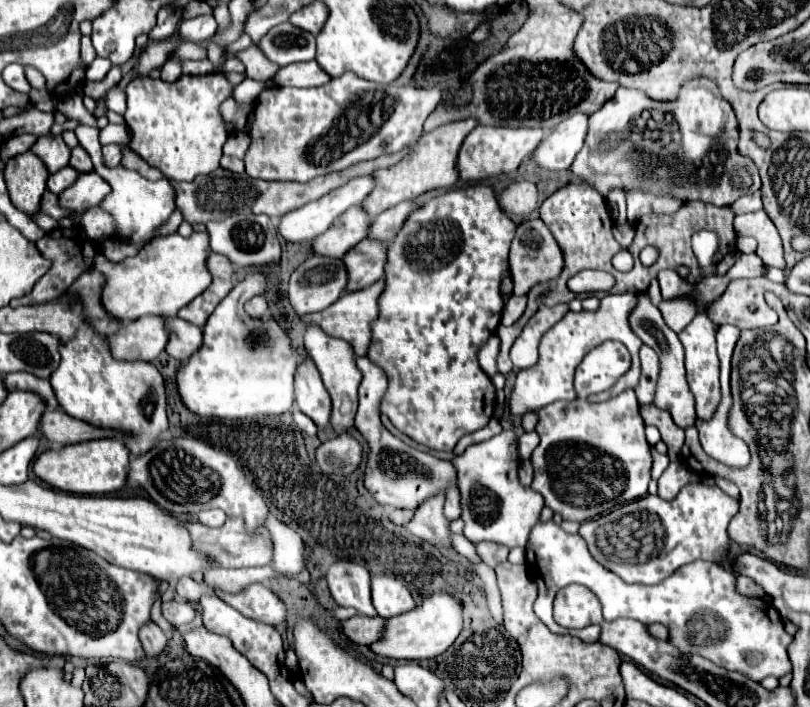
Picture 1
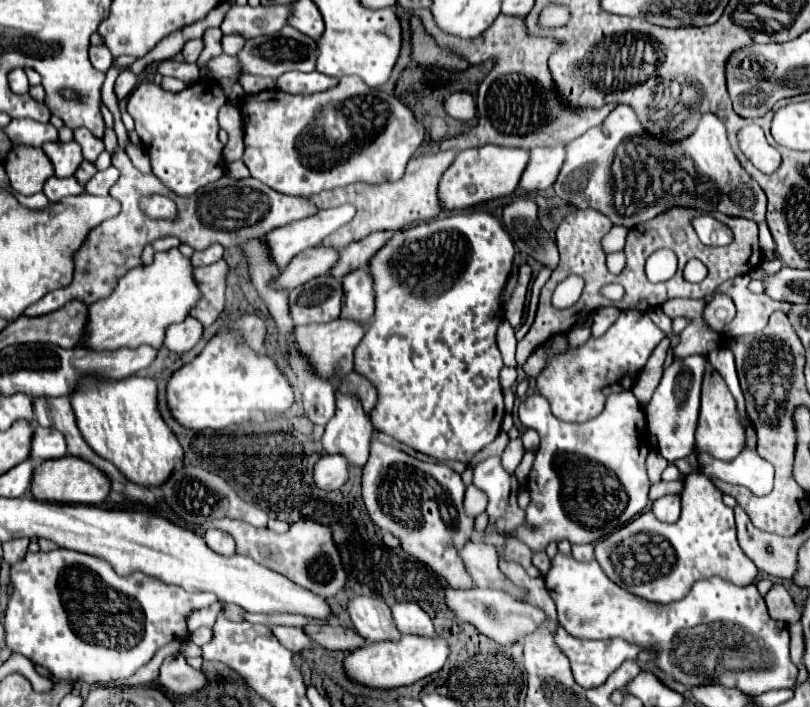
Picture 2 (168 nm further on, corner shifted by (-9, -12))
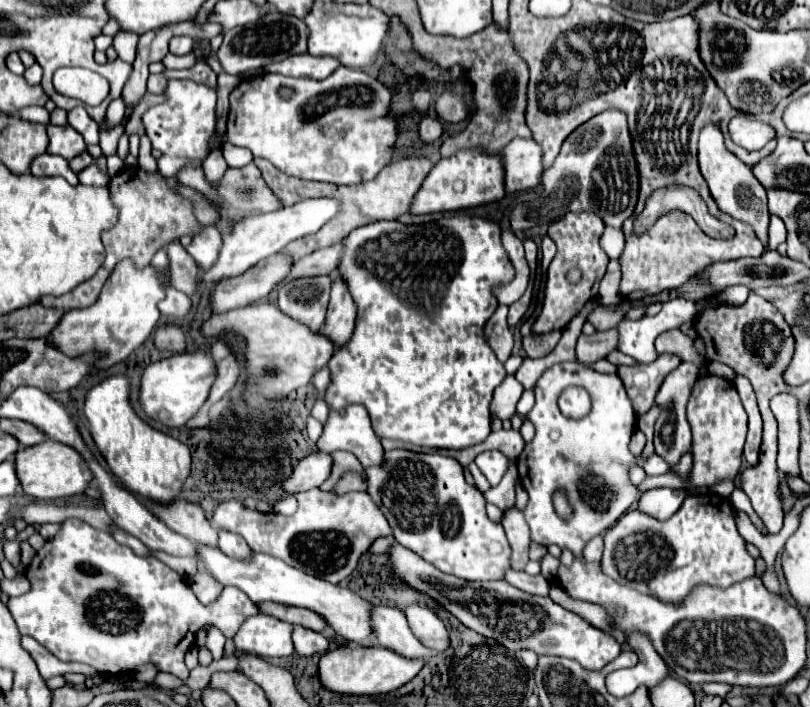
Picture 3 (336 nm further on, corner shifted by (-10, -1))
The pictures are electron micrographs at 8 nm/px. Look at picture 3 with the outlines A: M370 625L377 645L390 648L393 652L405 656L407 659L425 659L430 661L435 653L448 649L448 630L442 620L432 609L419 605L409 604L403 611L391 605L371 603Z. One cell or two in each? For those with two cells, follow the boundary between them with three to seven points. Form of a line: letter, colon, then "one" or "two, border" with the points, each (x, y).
A: two, border (403, 610), (408, 627), (413, 635), (426, 647), (435, 652)

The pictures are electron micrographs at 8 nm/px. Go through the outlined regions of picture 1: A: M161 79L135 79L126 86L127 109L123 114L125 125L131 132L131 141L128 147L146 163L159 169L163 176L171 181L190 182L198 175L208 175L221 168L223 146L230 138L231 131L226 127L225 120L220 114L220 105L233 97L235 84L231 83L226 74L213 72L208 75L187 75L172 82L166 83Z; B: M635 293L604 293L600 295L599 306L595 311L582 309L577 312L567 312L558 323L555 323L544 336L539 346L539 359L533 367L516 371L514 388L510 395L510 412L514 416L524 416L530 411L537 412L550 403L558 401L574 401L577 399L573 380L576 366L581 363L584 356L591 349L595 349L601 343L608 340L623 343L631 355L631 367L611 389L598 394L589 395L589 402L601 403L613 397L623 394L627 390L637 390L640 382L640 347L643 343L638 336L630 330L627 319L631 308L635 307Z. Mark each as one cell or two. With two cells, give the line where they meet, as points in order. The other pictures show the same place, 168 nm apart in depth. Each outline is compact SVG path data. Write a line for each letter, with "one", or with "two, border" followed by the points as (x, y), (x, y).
A: one
B: one

